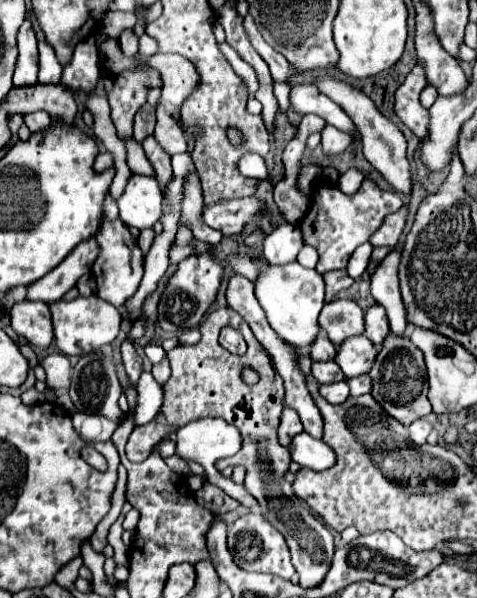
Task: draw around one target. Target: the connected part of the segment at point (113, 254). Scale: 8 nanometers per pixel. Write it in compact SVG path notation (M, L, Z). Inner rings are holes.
M104 219L102 229L96 233L96 239L98 239L100 249L102 249L94 267L92 267L92 275L98 283L98 297L112 303L114 307L122 307L138 291L142 273L144 273L144 267L142 267L144 257L140 253L136 239L132 237L128 227L120 219L114 219L114 221Z

